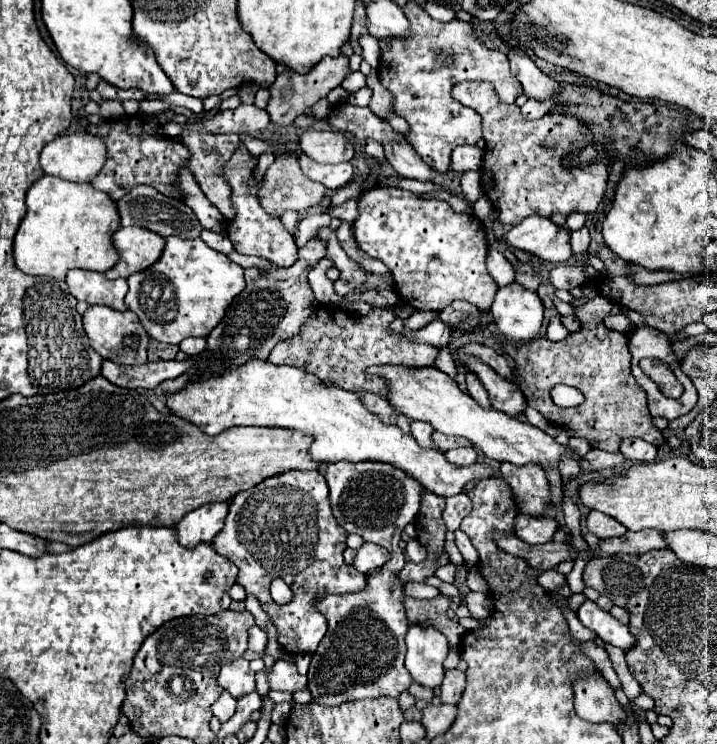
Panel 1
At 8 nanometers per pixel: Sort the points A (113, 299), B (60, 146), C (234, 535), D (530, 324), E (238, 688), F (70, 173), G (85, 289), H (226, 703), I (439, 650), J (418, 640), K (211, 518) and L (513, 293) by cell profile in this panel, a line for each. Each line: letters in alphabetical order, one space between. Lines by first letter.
A G
B F
C
D L
E
H
I J
K

